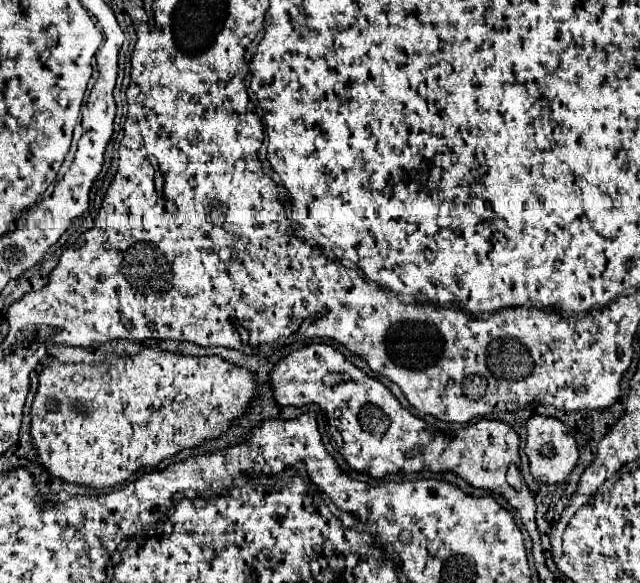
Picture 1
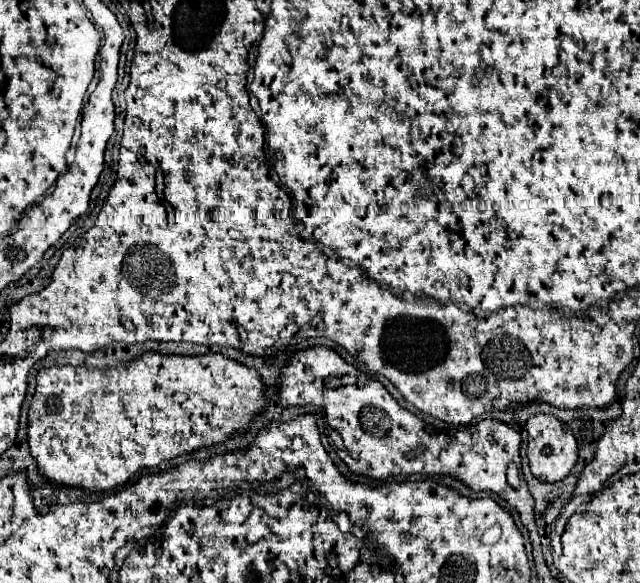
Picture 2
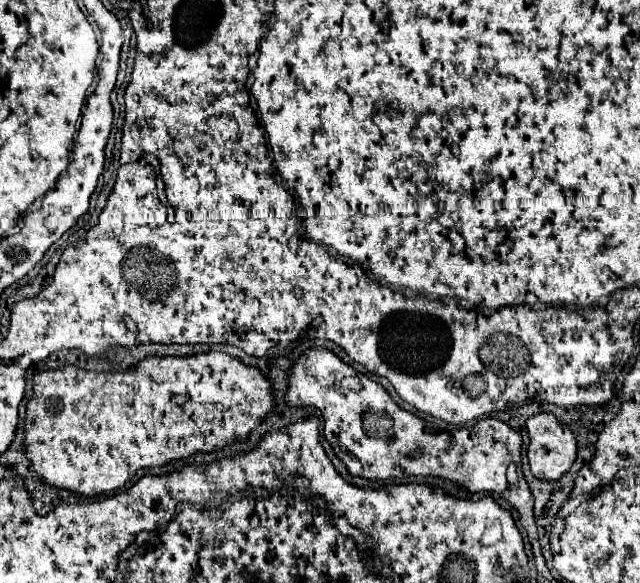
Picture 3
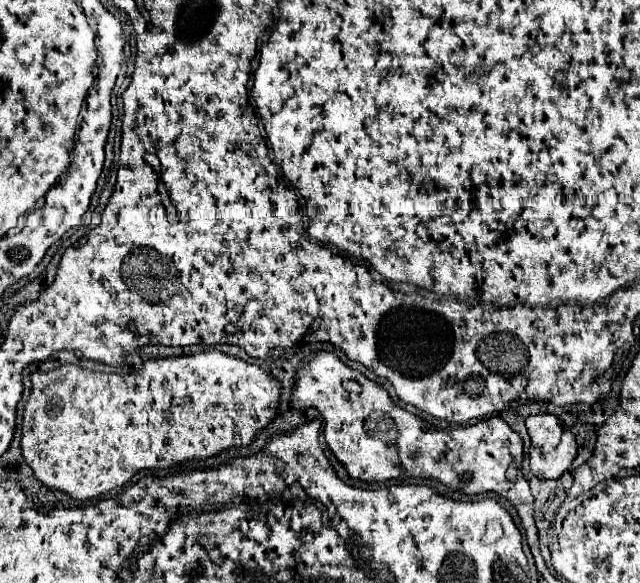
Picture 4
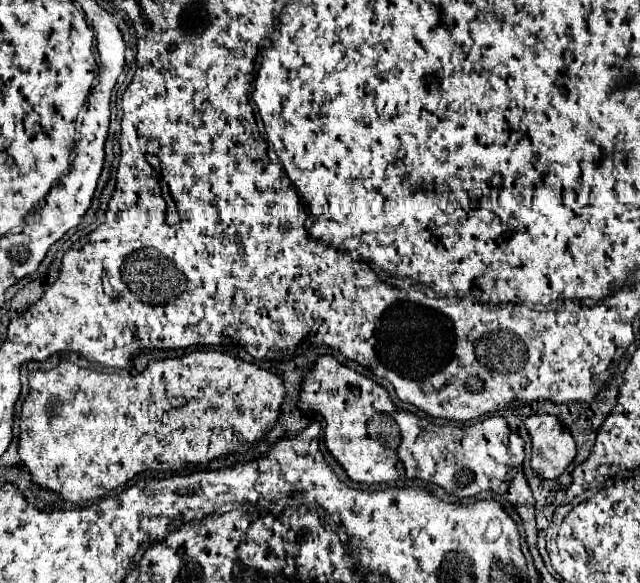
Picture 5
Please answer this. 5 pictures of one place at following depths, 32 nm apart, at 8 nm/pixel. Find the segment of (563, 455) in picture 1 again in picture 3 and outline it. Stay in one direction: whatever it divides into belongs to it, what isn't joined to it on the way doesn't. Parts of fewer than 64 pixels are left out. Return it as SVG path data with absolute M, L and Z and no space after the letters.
M554 414L530 416L526 420L526 430L530 436L528 460L530 460L532 474L540 480L560 480L576 460L576 438L572 430L566 424L558 422Z

